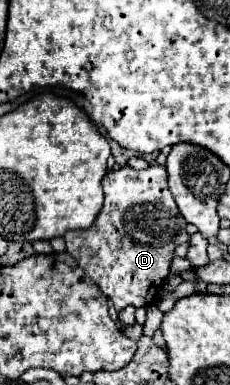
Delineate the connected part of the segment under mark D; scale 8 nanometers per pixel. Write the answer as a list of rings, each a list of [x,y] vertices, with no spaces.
[[[158,164],[144,170],[124,166],[116,172],[108,172],[102,180],[106,200],[96,224],[88,230],[72,230],[64,236],[66,250],[112,300],[118,312],[128,304],[136,308],[152,304],[166,284],[176,246],[190,240],[186,232],[188,222],[180,214],[166,178],[166,168]]]

